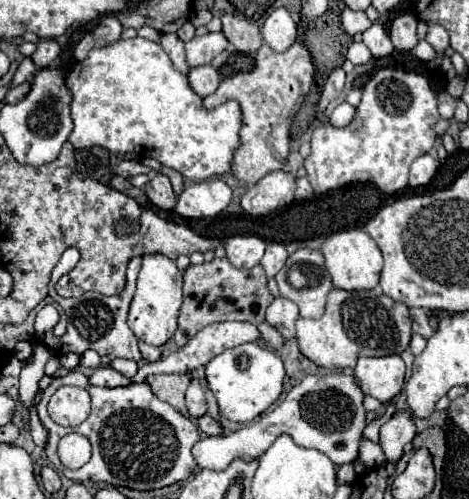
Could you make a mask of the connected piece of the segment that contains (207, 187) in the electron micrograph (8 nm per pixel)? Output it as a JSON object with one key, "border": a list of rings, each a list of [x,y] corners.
{"border":[[[215,177],[187,187],[179,199],[175,211],[185,219],[203,219],[219,215],[231,203],[229,185]]]}

